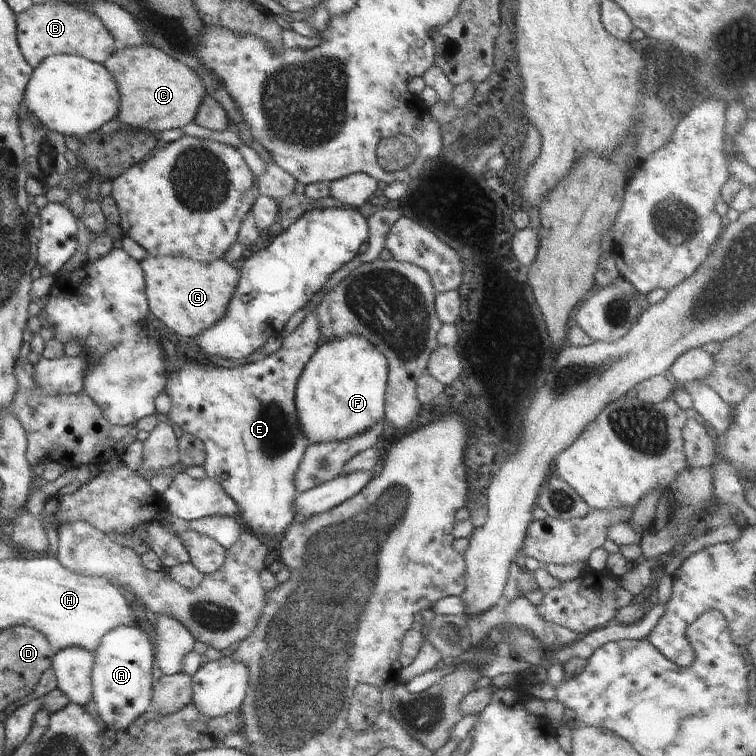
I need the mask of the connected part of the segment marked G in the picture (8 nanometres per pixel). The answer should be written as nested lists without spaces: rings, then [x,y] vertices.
[[[146,255],[140,262],[145,276],[149,311],[168,328],[188,338],[214,326],[226,314],[229,300],[239,283],[239,265],[229,265],[223,258],[200,262],[186,257]]]

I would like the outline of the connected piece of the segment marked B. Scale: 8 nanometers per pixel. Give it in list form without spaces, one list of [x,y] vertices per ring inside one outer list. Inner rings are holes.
[[[65,1],[33,5],[16,17],[17,42],[21,54],[33,70],[44,58],[52,54],[78,54],[92,62],[104,62],[117,51],[114,36],[106,30],[102,20],[94,16],[90,10],[72,5]]]

